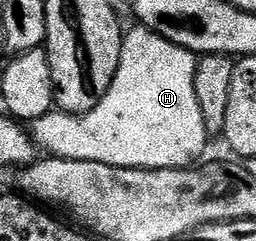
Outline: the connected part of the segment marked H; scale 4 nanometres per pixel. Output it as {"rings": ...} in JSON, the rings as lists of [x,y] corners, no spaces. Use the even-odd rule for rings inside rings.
{"rings":[[[136,25],[124,37],[118,73],[102,101],[85,115],[65,115],[53,109],[47,115],[31,120],[30,134],[39,150],[58,159],[94,161],[111,167],[142,167],[146,171],[161,171],[171,167],[191,167],[203,160],[204,146],[210,133],[202,121],[198,93],[194,93],[197,56],[192,52],[158,37],[150,29]]]}

